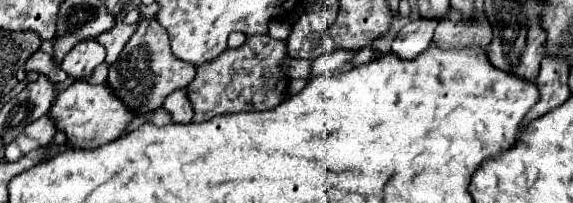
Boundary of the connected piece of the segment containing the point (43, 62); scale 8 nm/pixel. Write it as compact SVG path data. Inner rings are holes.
M35 52L29 60L27 60L27 64L25 64L25 68L27 70L33 70L33 72L39 72L39 74L43 74L43 76L47 76L51 82L63 82L65 78L67 78L67 74L61 70L61 68L57 68L55 66L55 62L53 62L53 58L49 56L49 54L45 54L45 52Z

